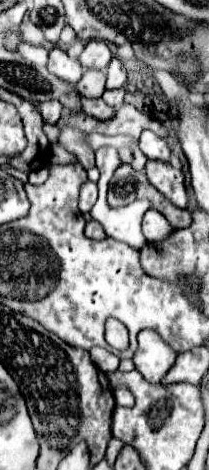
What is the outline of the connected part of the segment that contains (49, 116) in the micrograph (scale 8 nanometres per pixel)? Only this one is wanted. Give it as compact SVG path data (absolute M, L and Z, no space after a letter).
M43 101L41 105L39 105L39 109L41 109L41 115L43 115L43 123L47 123L47 125L57 125L57 121L61 119L61 113L63 113L63 109L61 109L61 103L59 101Z

